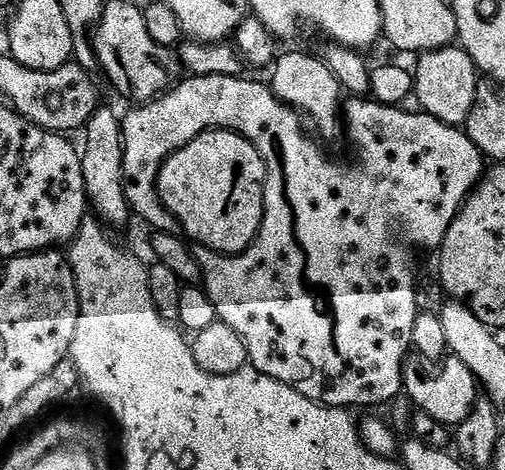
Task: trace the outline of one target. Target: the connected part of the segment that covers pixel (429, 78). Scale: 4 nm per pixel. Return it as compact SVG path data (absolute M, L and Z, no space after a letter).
M452 44L441 50L428 50L426 54L418 55L416 62L419 63L413 66L413 96L421 104L423 113L441 120L447 126L462 127L473 108L481 81L479 67L469 52L462 45Z

